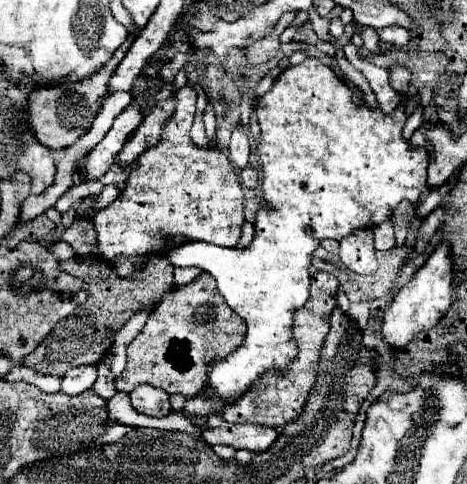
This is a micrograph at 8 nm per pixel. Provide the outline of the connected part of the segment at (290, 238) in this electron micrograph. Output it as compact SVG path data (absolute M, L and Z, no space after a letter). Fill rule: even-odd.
M307 57L303 63L299 65L293 65L289 69L285 69L273 83L273 87L269 89L269 93L265 93L261 99L259 99L259 109L257 109L257 117L259 117L259 125L261 125L261 143L257 145L257 151L259 151L259 159L261 159L261 169L263 169L263 183L261 183L261 189L259 189L259 197L261 197L261 209L257 211L257 219L255 219L255 237L253 241L243 247L243 249L229 249L229 247L221 247L221 245L213 245L213 243L199 243L199 241L193 241L193 243L183 243L175 249L171 249L171 253L167 253L167 259L171 261L173 267L201 267L203 271L211 273L217 281L217 287L219 287L219 293L223 295L223 299L227 301L227 305L243 319L247 319L249 323L249 333L243 341L241 347L237 347L233 353L229 353L225 359L213 359L207 363L207 375L209 379L205 381L205 387L199 395L195 397L187 397L185 399L185 407L183 407L183 413L185 415L191 415L191 419L197 423L197 425L203 425L207 427L207 419L211 415L221 415L227 405L233 405L239 397L243 397L243 393L265 373L275 373L275 375L283 375L289 365L295 361L297 357L297 341L293 337L293 317L295 317L295 311L299 307L305 305L305 301L309 299L309 265L311 265L311 255L313 251L319 247L319 243L323 239L335 239L335 241L341 241L343 237L359 231L359 229L367 229L367 227L377 227L385 221L391 219L391 213L393 209L399 205L399 201L407 199L409 203L415 203L417 199L423 197L423 193L429 189L427 185L427 165L429 165L429 151L425 147L411 147L409 141L403 137L403 127L405 127L405 119L407 119L407 113L405 113L405 101L409 99L409 93L407 93L407 87L409 87L409 79L411 79L411 71L403 65L391 65L387 67L389 71L389 83L391 87L403 97L403 101L397 105L397 109L389 115L385 115L381 109L371 109L365 105L365 93L359 89L359 97L361 97L361 103L357 105L353 101L353 95L355 95L355 87L349 87L349 83L345 79L341 79L331 65L325 65L321 59L317 57ZM263 201L269 203L271 209L263 209ZM307 227L313 229L313 233L307 233Z

